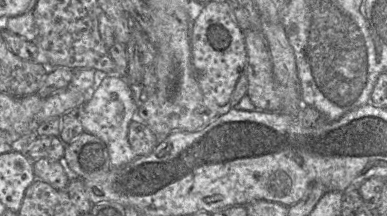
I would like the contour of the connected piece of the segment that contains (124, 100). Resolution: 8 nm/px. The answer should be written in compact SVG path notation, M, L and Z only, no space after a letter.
M117 75L107 76L82 106L81 123L85 132L101 139L107 146L112 168L121 167L136 159L128 140L128 128L138 109L127 80Z

